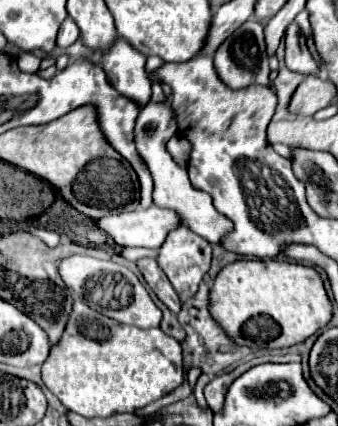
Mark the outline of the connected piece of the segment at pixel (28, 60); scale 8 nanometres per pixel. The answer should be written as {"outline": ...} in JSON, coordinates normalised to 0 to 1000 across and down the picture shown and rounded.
{"outline":[[[71,122],[68,131],[56,131],[56,160],[80,171],[107,171],[118,157],[118,138],[92,124]]]}

